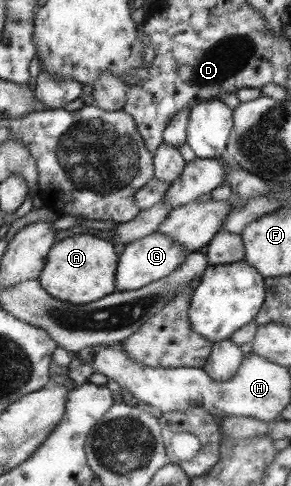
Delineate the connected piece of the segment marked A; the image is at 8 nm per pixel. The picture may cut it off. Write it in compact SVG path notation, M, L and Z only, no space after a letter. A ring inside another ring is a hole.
M89 233L66 237L53 244L46 266L38 279L54 298L61 299L62 302L83 305L100 301L117 291L119 258L114 251L114 244L106 239Z

